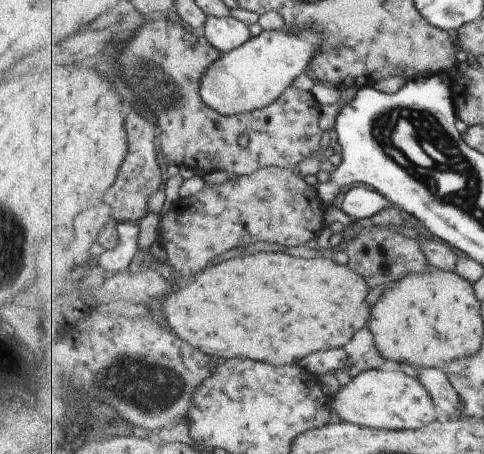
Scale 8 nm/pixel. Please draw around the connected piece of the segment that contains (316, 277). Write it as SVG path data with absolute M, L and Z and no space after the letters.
M259 252L241 258L225 260L217 266L203 270L201 280L187 288L172 290L163 298L163 316L168 327L179 337L203 352L219 358L253 358L269 364L293 364L317 350L329 350L345 346L361 328L371 320L373 303L369 300L368 282L349 269L347 265L335 264L331 258L297 258L283 252Z

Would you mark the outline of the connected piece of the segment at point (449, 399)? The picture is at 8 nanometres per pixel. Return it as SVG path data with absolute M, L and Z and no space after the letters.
M423 367L422 370L421 368L417 369L420 369L418 380L421 382L421 385L424 385L425 389L431 393L432 400L435 401L435 406L447 414L457 414L457 412L461 412L461 400L459 400L459 394L455 392L453 384L451 384L443 369L430 367Z

